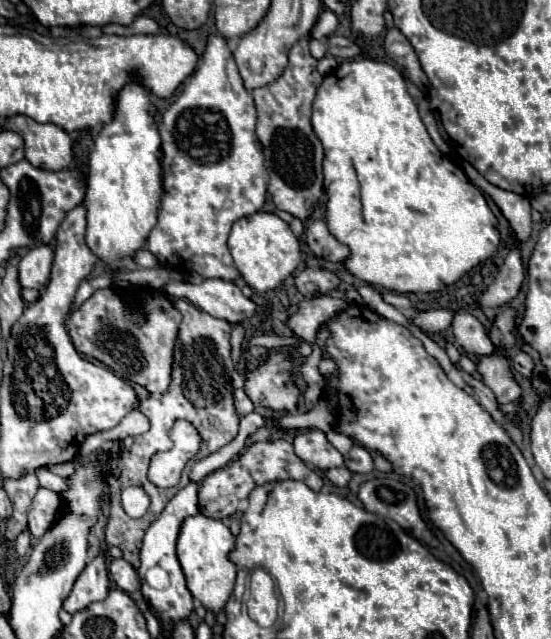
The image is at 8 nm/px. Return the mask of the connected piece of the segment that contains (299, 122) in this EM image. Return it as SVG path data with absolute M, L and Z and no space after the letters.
M300 38L290 48L288 66L274 84L250 92L256 106L256 136L262 144L264 166L268 172L268 194L278 210L286 210L302 222L310 218L314 204L324 194L324 152L310 122L316 86L322 84L322 76L316 70L318 60L308 52L308 42L310 38Z

